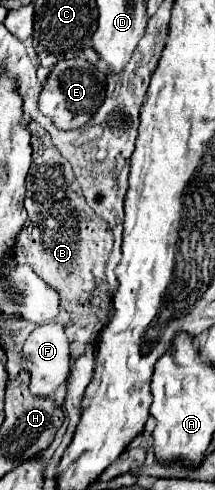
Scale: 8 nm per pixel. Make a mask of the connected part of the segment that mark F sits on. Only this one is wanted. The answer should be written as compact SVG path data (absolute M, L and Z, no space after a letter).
M50 322L36 328L22 346L22 366L30 372L30 390L36 396L52 396L60 384L66 382L70 374L70 350L68 336L64 334L62 324Z

